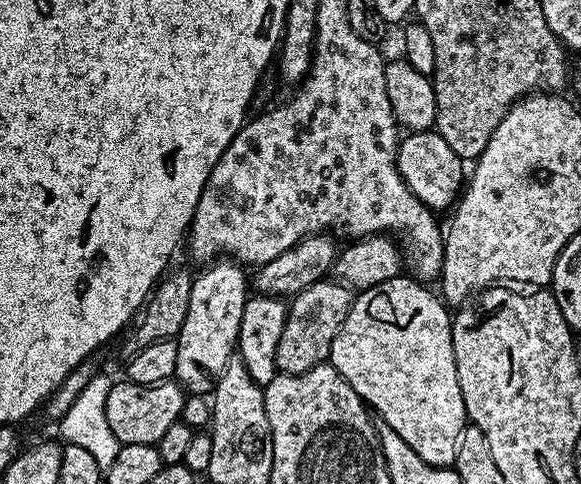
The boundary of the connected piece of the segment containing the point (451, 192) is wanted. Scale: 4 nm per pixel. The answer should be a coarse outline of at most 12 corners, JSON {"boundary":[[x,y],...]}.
{"boundary":[[432,128],[407,133],[396,164],[437,214],[456,204],[465,160]]}

